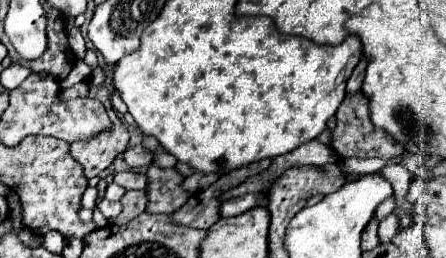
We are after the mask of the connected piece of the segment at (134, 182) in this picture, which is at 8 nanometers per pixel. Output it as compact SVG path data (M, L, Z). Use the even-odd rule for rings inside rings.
M124 171L124 173L116 173L114 175L114 183L126 187L126 189L140 189L144 191L148 187L148 177L142 173L134 173L134 171Z

